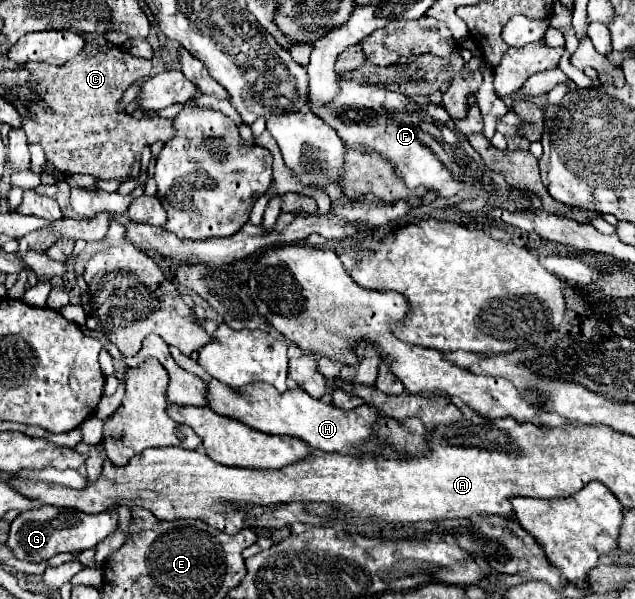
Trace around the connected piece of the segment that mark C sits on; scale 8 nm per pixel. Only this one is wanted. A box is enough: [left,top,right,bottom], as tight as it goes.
[22,48,174,182]

